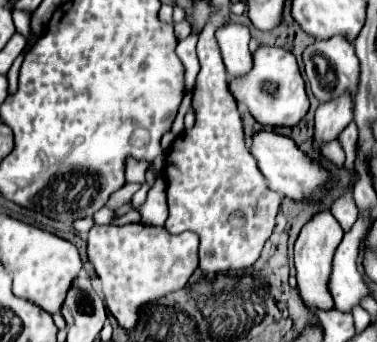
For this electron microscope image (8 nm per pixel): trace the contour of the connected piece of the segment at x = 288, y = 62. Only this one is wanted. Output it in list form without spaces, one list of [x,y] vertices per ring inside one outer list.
[[[258,47],[254,53],[254,67],[246,77],[228,83],[230,93],[240,105],[252,113],[260,125],[270,127],[294,127],[308,113],[310,101],[306,95],[306,85],[300,75],[296,57],[288,49],[278,47]]]

